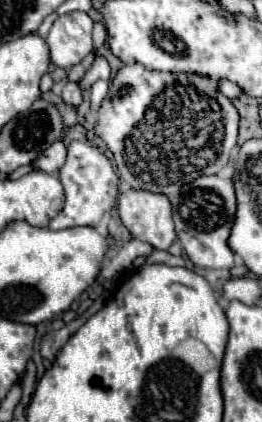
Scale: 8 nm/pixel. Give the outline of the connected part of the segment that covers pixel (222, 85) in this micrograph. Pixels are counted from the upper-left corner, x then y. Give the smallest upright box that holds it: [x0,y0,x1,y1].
[217,79,241,99]

